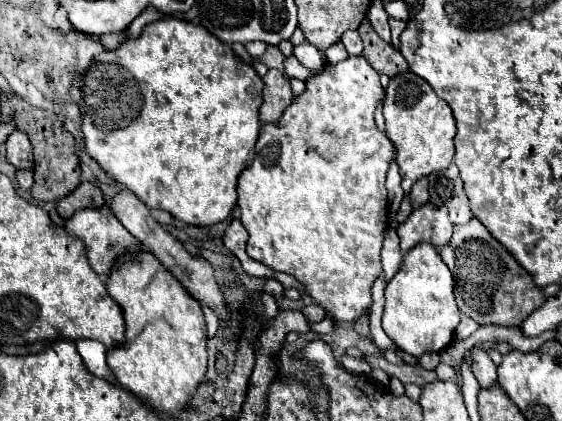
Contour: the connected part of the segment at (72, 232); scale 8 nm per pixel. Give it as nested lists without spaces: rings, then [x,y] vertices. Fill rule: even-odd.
[[[103,205],[99,209],[79,209],[79,213],[71,215],[69,219],[65,219],[63,229],[67,231],[69,237],[77,237],[85,243],[85,251],[87,251],[87,259],[91,269],[105,281],[111,267],[113,267],[113,259],[119,257],[119,253],[125,251],[125,247],[137,245],[137,239],[119,223],[117,217],[111,215],[109,207]]]

